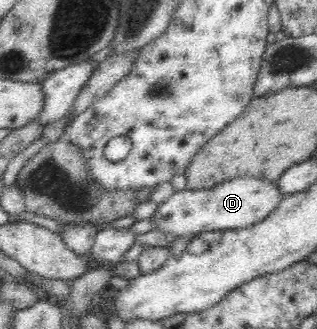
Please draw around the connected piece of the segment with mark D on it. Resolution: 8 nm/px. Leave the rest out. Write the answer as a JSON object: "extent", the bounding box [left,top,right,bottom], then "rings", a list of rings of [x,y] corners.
{"extent":[149,176,283,238],"rings":[[[251,176],[236,177],[207,189],[185,188],[176,191],[157,205],[149,219],[157,230],[173,234],[176,238],[189,234],[195,236],[203,232],[239,229],[263,221],[263,217],[267,217],[283,197],[275,182]]]}

